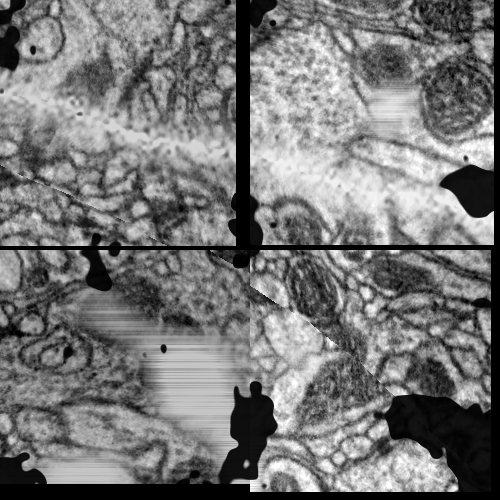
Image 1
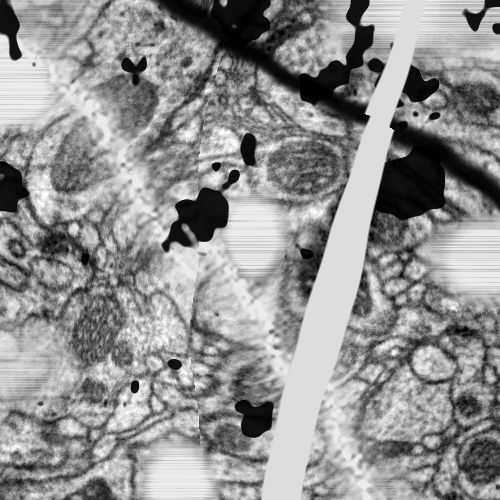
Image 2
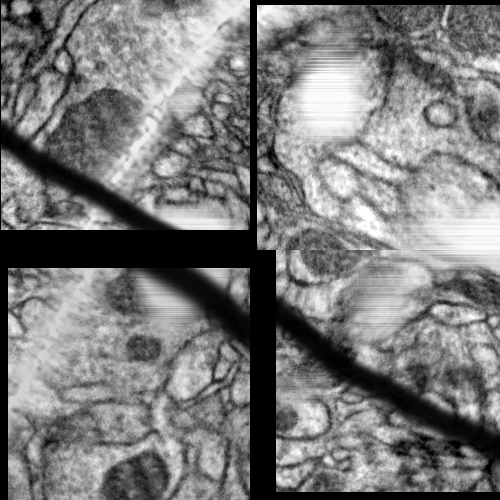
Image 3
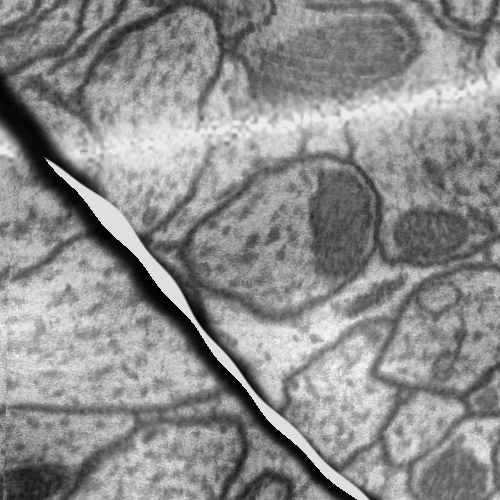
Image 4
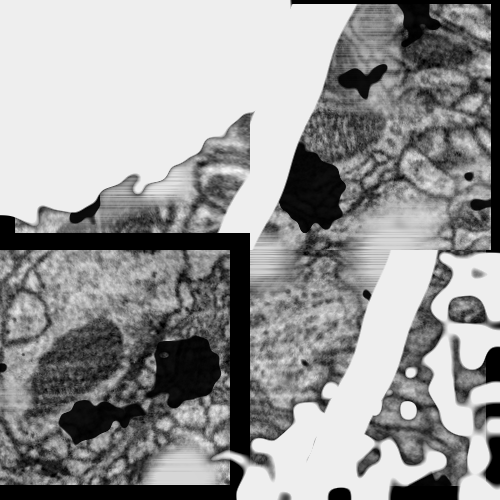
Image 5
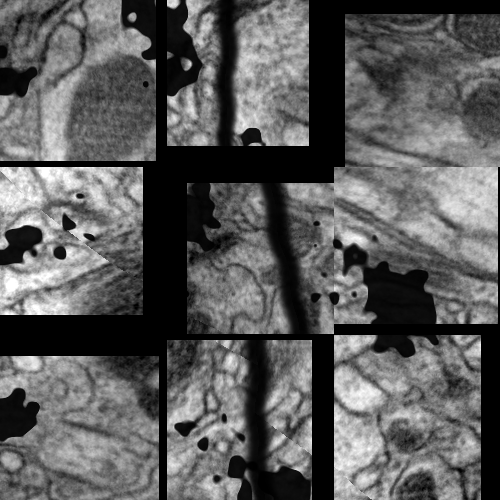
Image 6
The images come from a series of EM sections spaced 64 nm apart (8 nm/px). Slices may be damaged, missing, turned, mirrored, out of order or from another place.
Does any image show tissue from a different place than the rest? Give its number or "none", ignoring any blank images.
4

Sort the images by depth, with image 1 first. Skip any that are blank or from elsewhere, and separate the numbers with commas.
1, 5, 6, 2, 3

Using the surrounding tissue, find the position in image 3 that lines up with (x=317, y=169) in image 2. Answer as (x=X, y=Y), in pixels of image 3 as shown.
(x=340, y=251)

